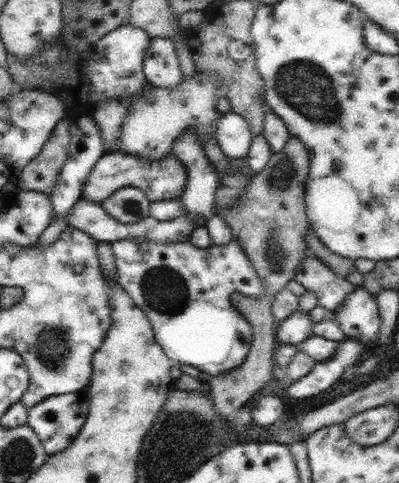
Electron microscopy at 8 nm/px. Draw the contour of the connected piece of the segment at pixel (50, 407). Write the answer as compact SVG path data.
M78 390L72 394L62 394L62 396L48 396L46 400L40 400L36 406L28 408L28 420L26 424L36 432L36 436L40 438L44 452L50 456L56 456L60 452L64 452L74 438L80 434L82 424L86 422L88 416L88 396L86 390Z

